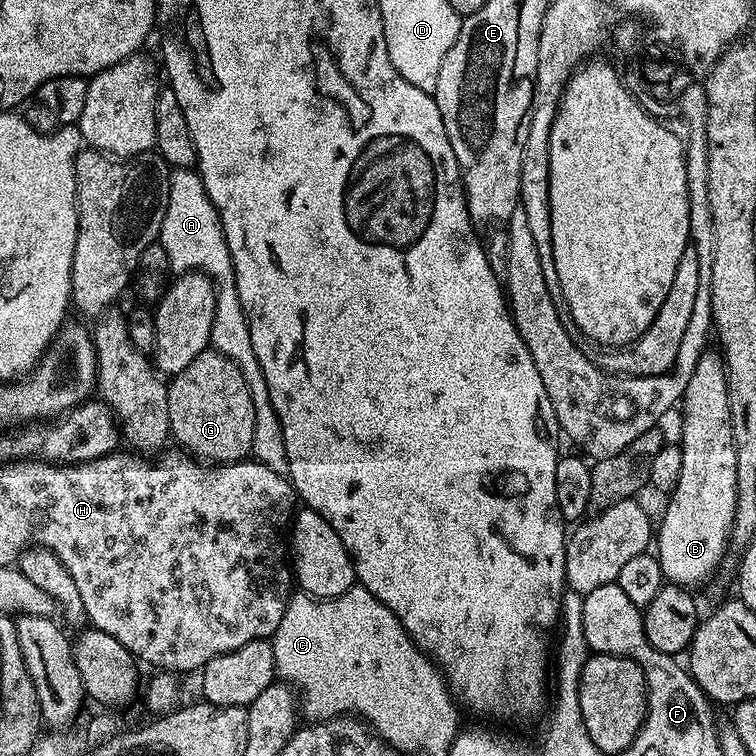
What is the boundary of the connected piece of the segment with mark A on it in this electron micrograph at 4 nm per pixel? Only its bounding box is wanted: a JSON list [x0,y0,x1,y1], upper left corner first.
[158,168,253,367]

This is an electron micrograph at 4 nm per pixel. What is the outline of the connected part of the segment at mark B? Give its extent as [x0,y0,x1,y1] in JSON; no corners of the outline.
[654,351,736,586]

